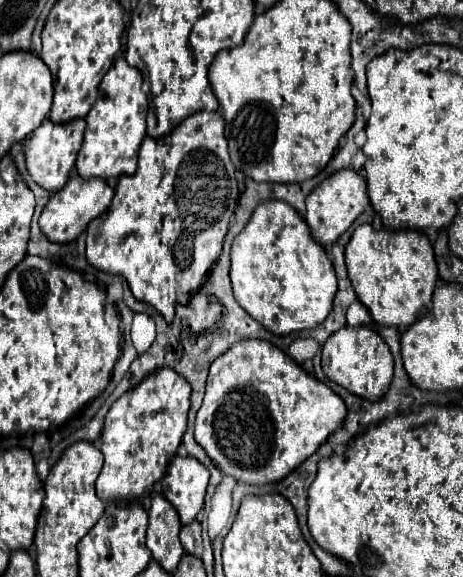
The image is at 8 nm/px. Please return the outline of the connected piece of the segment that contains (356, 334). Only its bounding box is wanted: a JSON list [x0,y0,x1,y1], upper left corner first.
[321,327,393,401]

